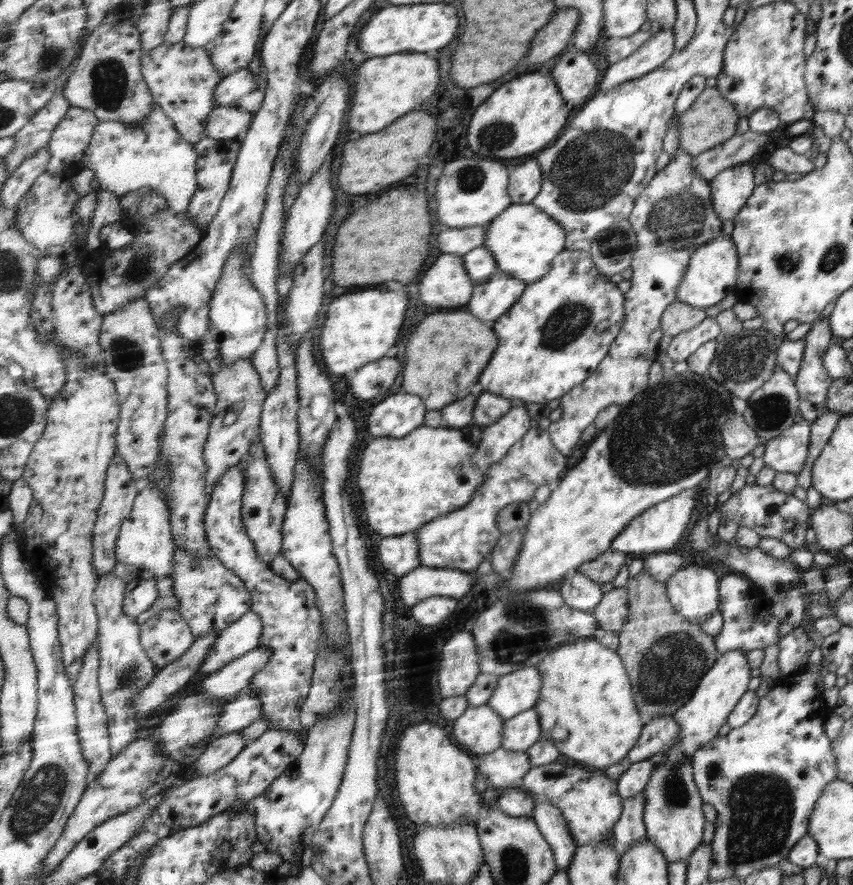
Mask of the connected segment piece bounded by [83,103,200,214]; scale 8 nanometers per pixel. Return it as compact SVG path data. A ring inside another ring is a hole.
M155 103L152 115L149 115L142 127L130 127L128 124L115 121L101 122L93 137L91 147L87 150L83 164L86 168L96 172L104 191L116 192L120 198L124 198L144 187L152 187L154 191L158 189L160 195L168 198L172 209L179 214L188 211L192 199L200 190L198 160L200 160L198 145L188 142L177 129L175 121L168 117L160 104Z

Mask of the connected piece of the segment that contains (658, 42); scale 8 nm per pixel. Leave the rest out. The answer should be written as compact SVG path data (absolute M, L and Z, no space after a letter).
M674 30L657 32L625 60L611 64L599 84L599 90L608 91L623 82L640 78L664 64L674 52Z

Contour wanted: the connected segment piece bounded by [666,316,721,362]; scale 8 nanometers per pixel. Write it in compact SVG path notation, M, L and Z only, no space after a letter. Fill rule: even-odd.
M707 316L698 326L674 336L666 352L674 362L687 360L688 356L694 355L698 348L715 339L720 332L720 325Z

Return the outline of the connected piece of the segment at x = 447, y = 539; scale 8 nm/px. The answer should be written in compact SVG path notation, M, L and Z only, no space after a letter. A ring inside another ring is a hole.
M540 427L532 428L532 432L528 432L528 436L524 435L524 440L520 439L520 444L512 448L512 456L508 456L500 468L492 468L487 473L485 484L477 489L470 503L462 509L439 516L416 531L420 538L420 564L470 573L480 562L490 561L491 553L502 537L496 526L498 512L512 503L529 504L540 486L558 485L566 472L565 465L566 458L554 447L549 432Z

